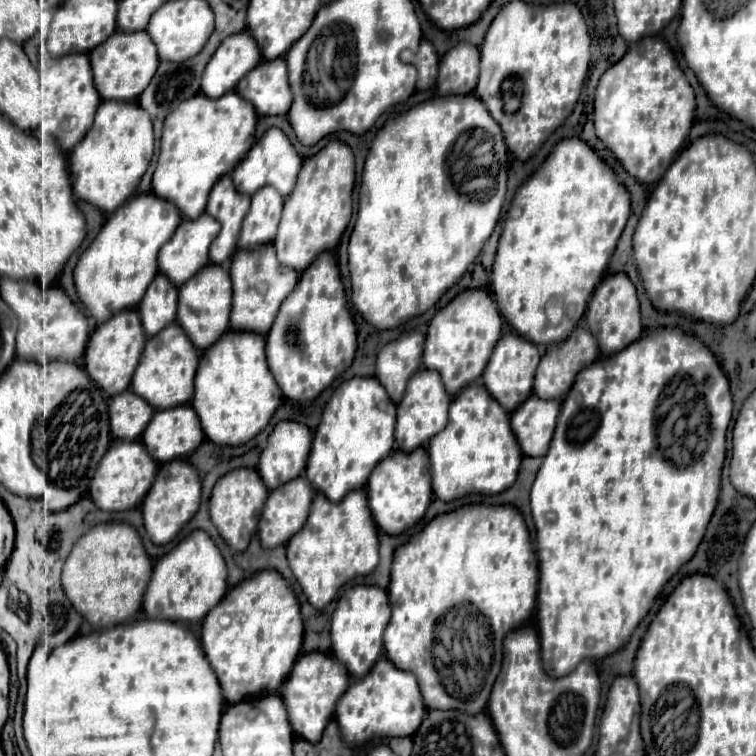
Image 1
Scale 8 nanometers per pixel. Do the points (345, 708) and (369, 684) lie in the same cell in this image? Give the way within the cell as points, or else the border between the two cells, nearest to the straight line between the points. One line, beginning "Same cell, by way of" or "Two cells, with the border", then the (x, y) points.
Same cell, by way of (343, 706)

